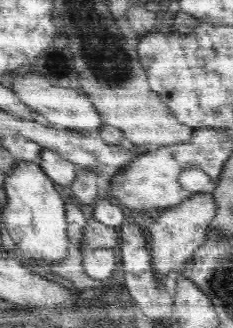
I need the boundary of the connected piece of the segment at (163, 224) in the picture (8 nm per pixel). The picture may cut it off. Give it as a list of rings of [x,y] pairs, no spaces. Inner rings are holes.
[[[211,190],[203,193],[186,194],[179,205],[166,208],[158,213],[150,226],[151,238],[147,245],[151,256],[151,267],[160,279],[167,281],[167,275],[182,267],[187,259],[203,245],[208,238],[208,229],[215,217],[216,203]]]

